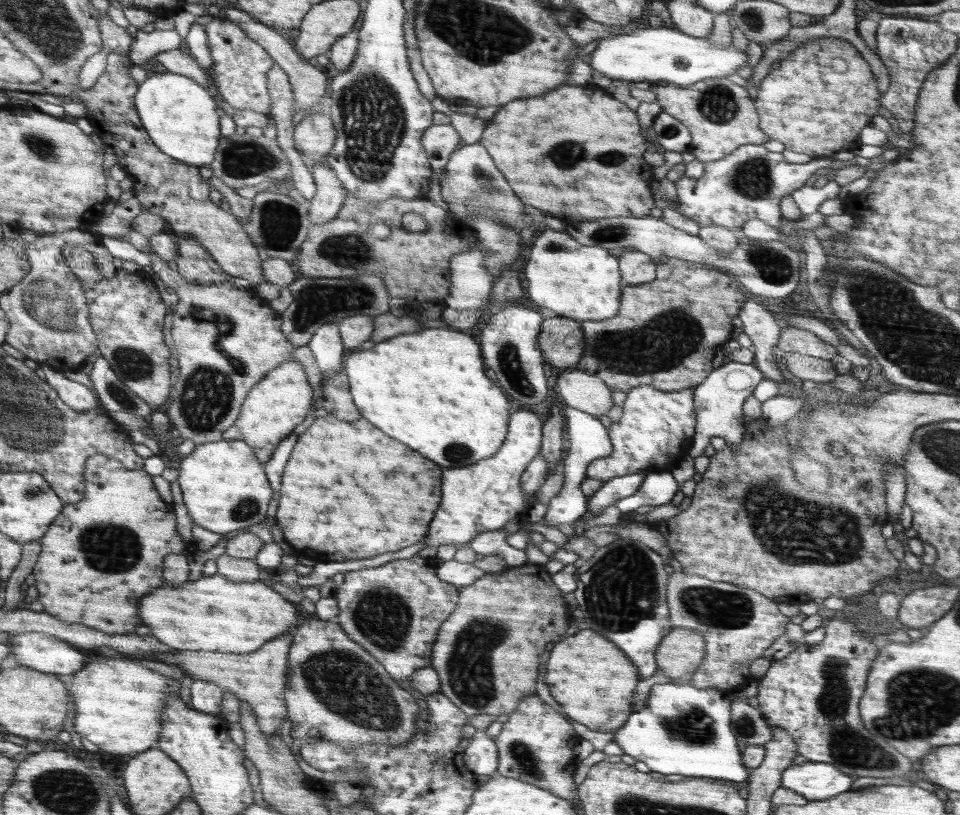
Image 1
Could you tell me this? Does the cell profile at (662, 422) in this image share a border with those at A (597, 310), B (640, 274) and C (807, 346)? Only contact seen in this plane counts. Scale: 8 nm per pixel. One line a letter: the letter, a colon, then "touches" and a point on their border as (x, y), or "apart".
A: apart
B: apart
C: apart

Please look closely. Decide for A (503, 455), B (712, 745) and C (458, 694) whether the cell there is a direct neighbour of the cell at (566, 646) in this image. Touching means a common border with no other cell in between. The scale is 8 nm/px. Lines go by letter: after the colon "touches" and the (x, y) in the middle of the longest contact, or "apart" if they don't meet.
A: apart
B: touches (625, 721)
C: touches (555, 641)

